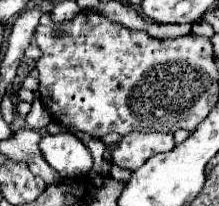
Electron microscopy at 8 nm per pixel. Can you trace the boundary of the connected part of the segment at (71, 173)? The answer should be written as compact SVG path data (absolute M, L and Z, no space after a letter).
M74 133L44 135L40 149L48 165L54 167L62 179L76 179L92 169L92 155Z

